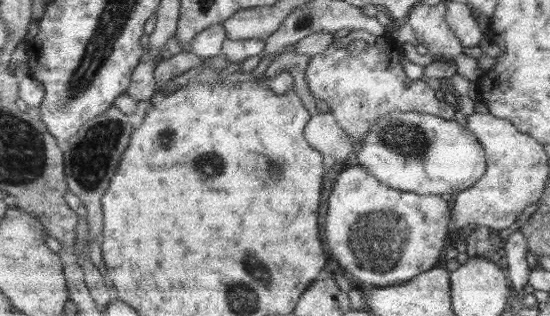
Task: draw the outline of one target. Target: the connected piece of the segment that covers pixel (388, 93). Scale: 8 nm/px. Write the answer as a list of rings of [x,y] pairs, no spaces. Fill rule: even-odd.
[[[354,30],[336,34],[332,45],[308,63],[306,84],[310,94],[328,103],[340,128],[358,144],[363,142],[370,125],[390,112],[432,114],[451,120],[458,111],[453,101],[432,90],[426,79],[408,82],[399,60],[402,53],[402,47],[386,34],[376,36],[366,30]],[[354,40],[366,41],[364,50],[355,56],[348,52],[348,45]]]

